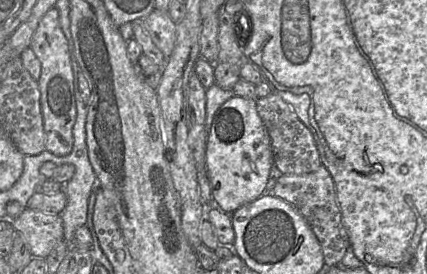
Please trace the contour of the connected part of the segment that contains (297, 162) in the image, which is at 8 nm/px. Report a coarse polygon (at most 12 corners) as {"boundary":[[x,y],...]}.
{"boundary":[[281,96],[256,100],[273,164],[285,175],[314,172],[311,130]]}

